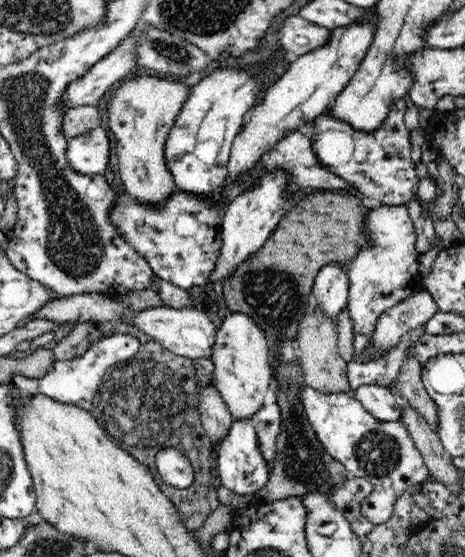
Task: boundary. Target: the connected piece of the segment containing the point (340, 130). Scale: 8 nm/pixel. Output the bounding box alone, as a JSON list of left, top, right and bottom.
[308,98,419,206]

